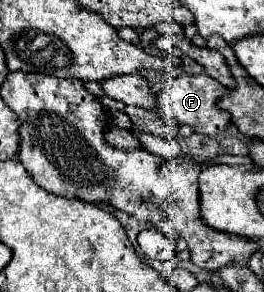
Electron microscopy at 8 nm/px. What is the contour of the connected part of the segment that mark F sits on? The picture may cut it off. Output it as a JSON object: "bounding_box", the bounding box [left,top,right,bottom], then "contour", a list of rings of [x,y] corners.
{"bounding_box":[158,74,230,136],"contour":[[[182,74],[180,80],[176,80],[172,86],[164,88],[158,94],[158,114],[168,122],[174,120],[178,124],[188,124],[194,128],[194,132],[214,136],[224,132],[230,124],[230,114],[218,108],[218,100],[222,98],[222,94],[226,94],[226,88],[208,74],[200,74],[200,76]]]}

